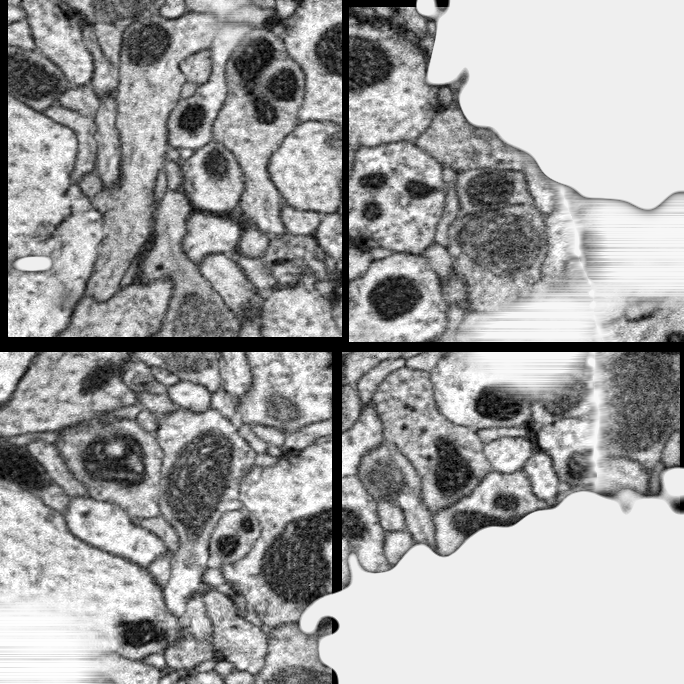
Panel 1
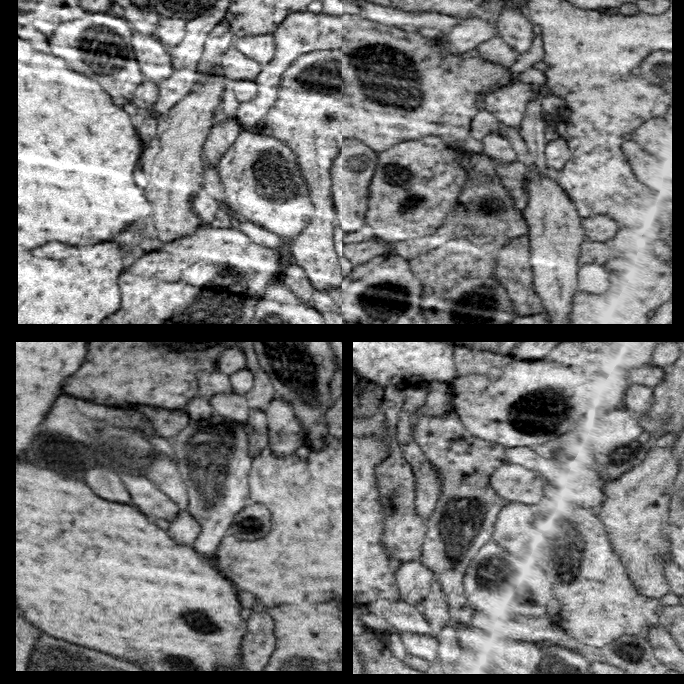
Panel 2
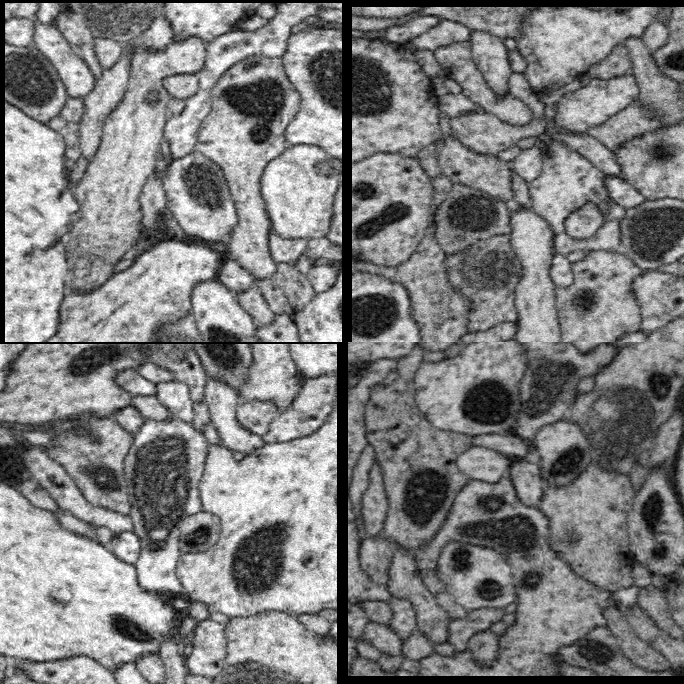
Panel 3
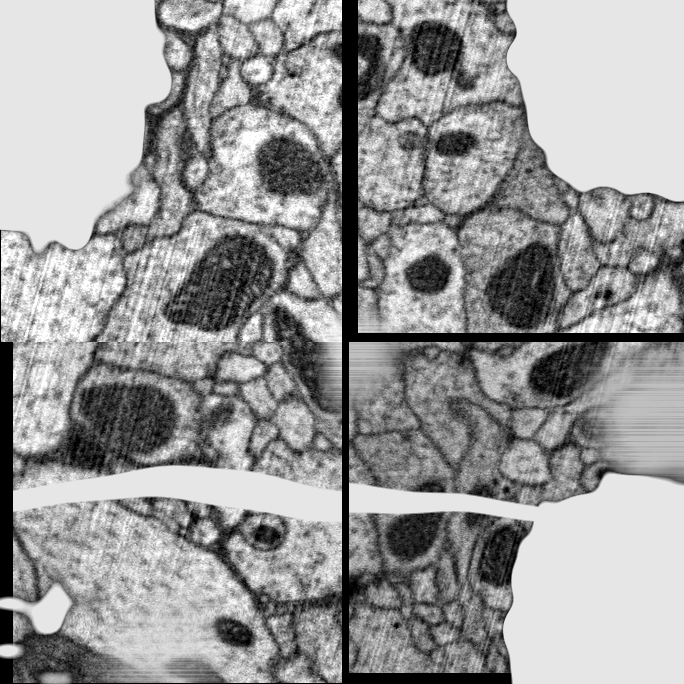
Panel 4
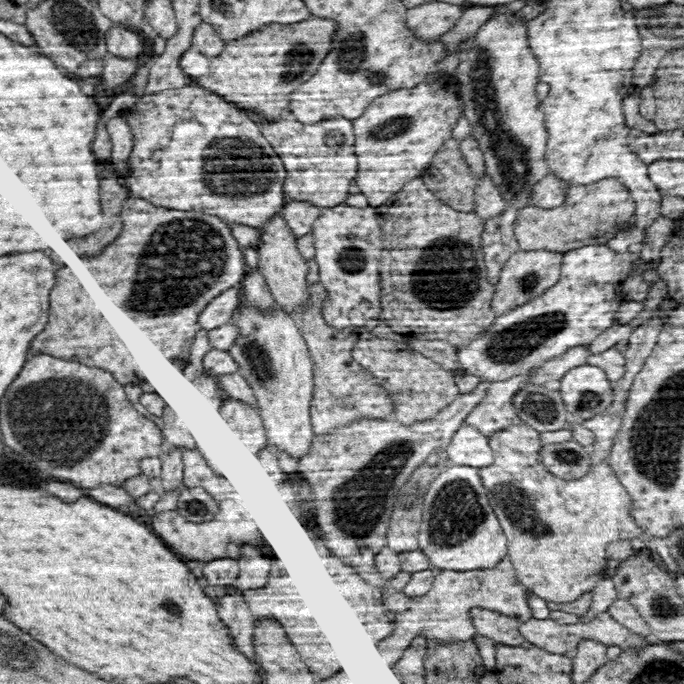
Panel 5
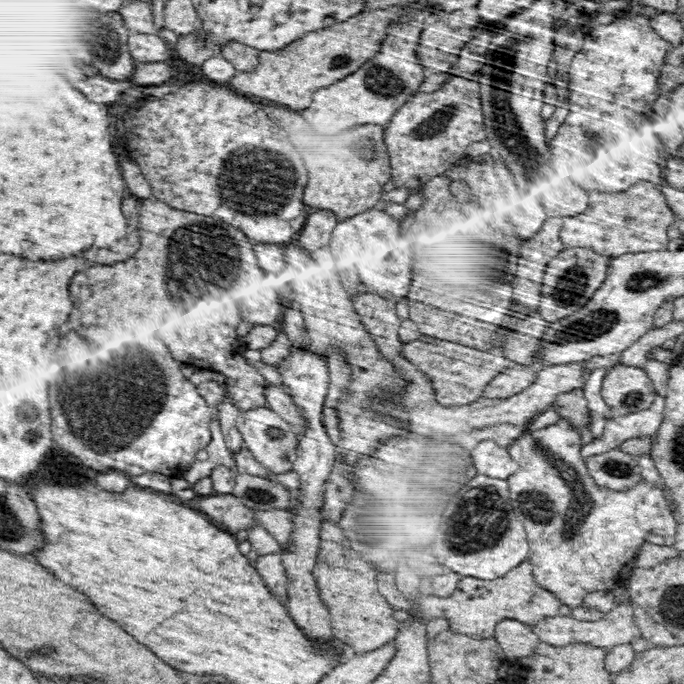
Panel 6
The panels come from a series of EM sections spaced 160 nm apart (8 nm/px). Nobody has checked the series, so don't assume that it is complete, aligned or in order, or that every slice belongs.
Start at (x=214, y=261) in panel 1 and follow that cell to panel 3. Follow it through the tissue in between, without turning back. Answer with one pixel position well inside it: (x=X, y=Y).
(x=229, y=334)

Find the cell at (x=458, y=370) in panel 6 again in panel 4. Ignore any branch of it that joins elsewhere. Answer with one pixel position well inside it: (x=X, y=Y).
(x=429, y=386)

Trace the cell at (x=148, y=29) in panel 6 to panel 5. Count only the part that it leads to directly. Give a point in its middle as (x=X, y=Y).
(x=125, y=4)

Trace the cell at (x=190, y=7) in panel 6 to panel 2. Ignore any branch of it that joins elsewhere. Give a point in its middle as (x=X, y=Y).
(x=235, y=67)

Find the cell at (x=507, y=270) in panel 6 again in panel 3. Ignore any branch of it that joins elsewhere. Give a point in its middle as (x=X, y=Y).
(x=442, y=313)

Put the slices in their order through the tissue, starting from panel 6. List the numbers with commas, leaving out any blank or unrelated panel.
6, 5, 4, 2, 3, 1

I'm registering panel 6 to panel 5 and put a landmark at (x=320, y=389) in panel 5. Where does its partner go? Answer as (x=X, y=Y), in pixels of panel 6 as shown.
(x=343, y=391)

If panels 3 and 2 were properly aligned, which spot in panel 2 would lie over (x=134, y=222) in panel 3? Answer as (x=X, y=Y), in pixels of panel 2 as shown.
(x=194, y=200)

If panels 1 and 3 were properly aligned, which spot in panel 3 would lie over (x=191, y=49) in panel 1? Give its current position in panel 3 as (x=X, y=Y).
(x=182, y=62)

